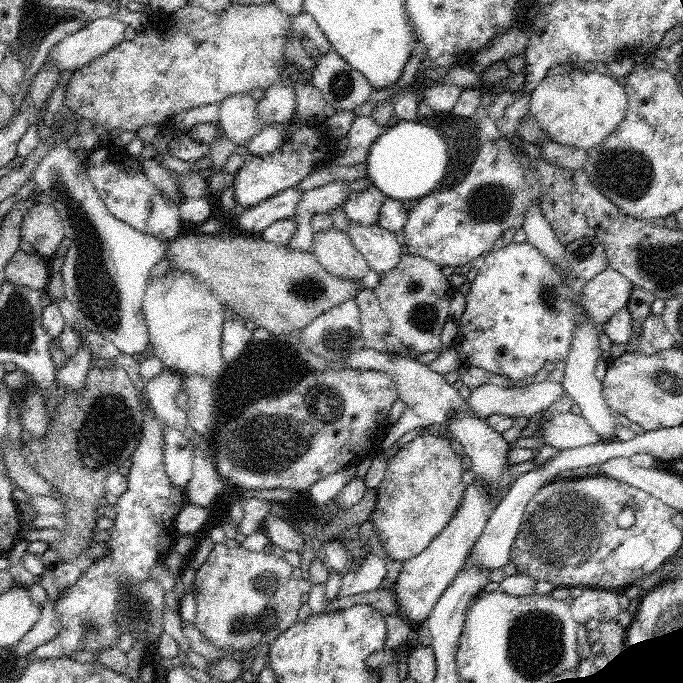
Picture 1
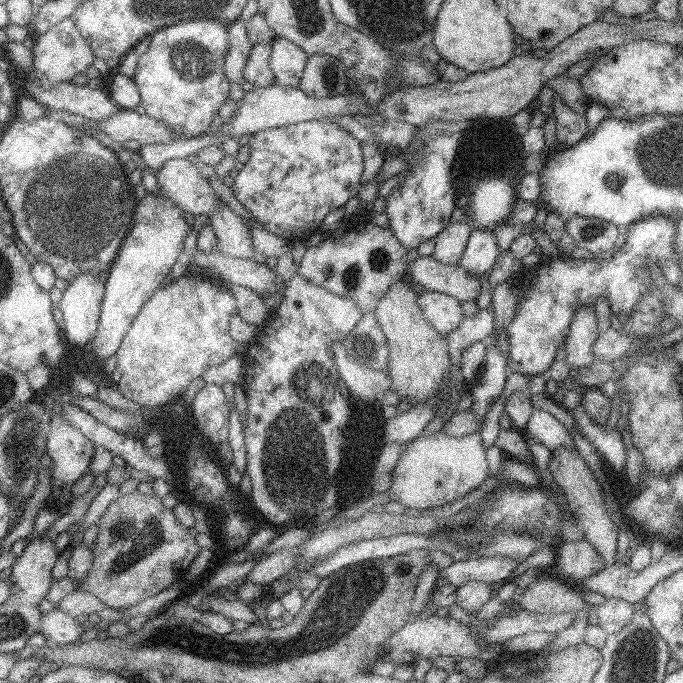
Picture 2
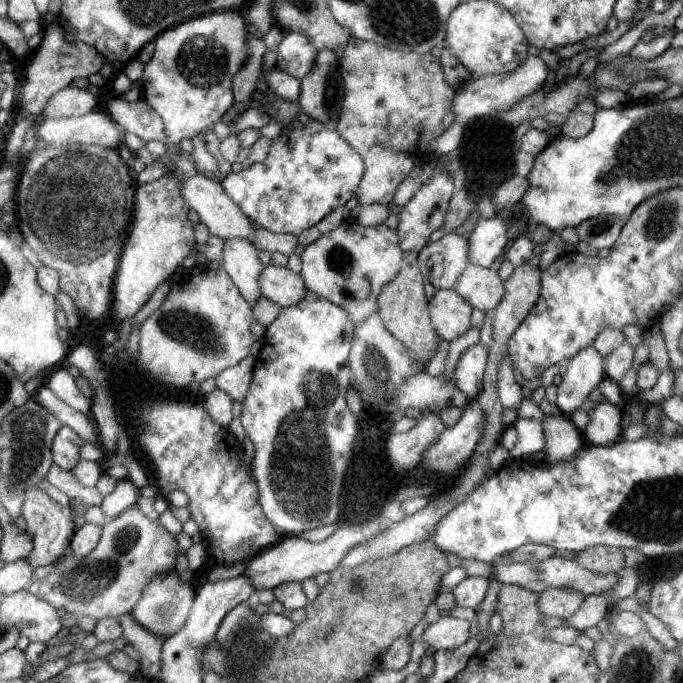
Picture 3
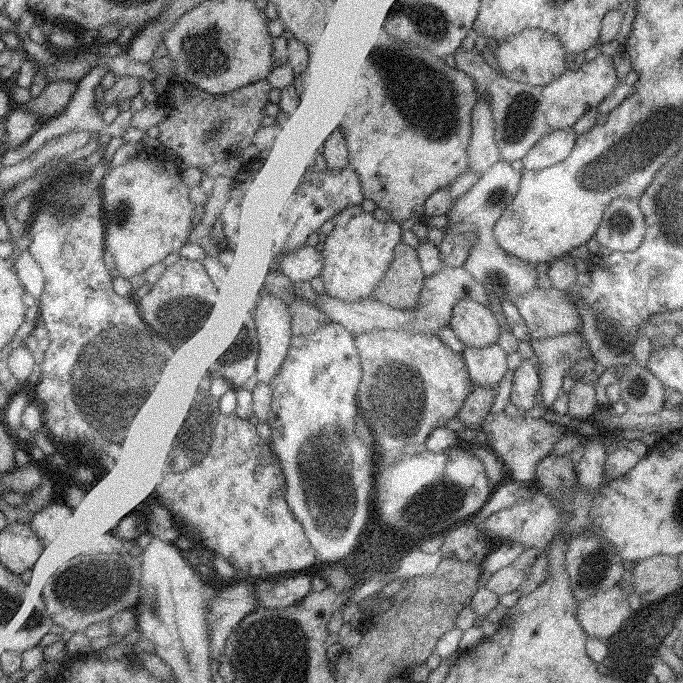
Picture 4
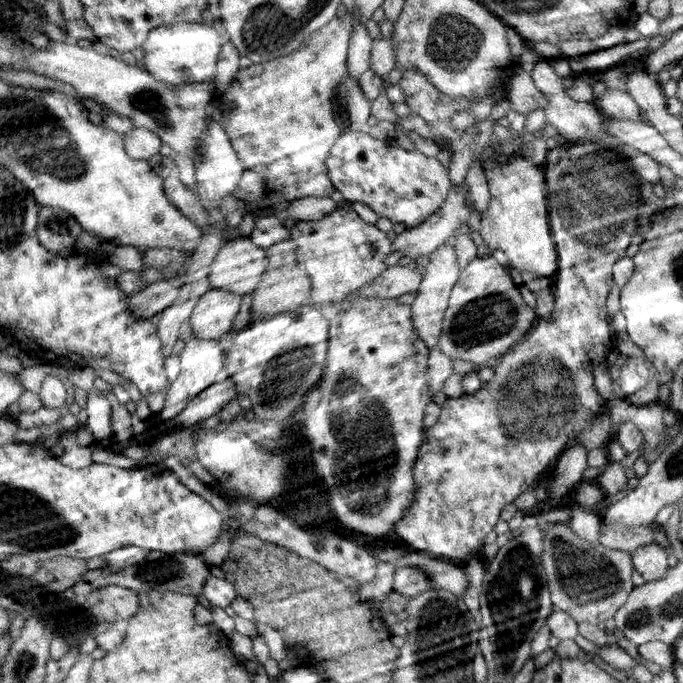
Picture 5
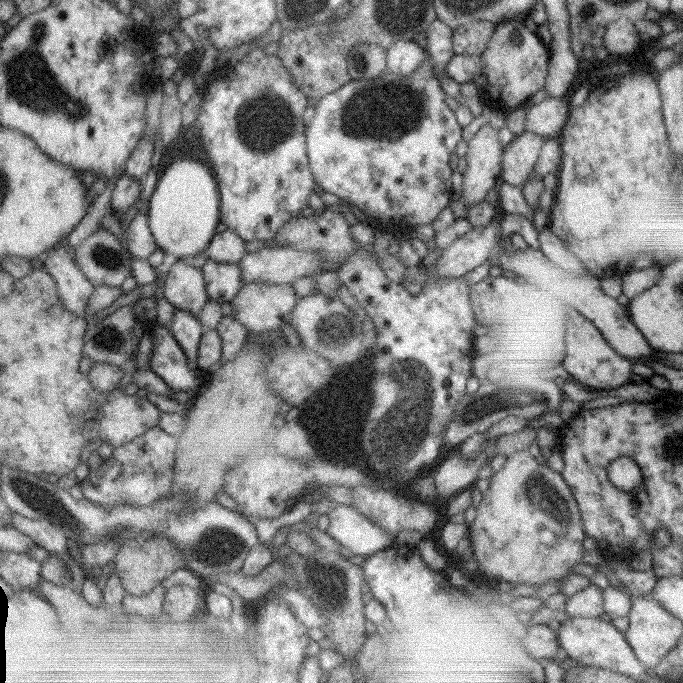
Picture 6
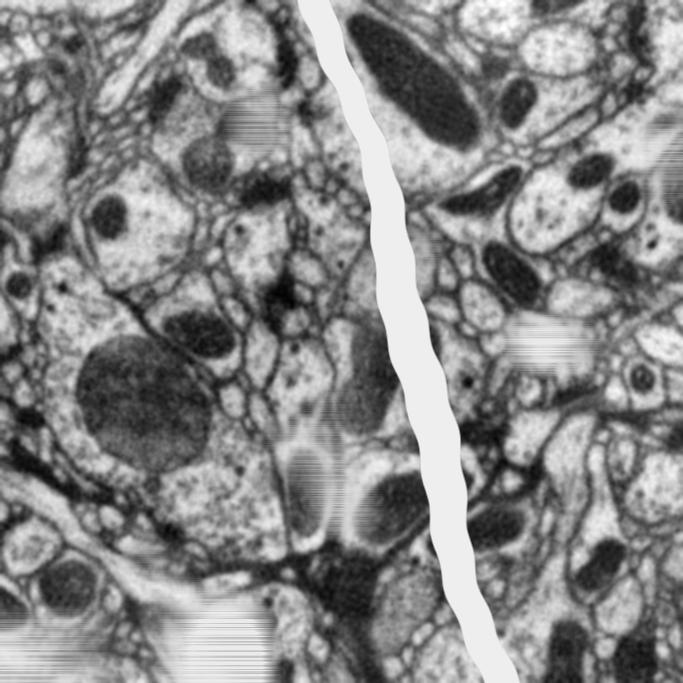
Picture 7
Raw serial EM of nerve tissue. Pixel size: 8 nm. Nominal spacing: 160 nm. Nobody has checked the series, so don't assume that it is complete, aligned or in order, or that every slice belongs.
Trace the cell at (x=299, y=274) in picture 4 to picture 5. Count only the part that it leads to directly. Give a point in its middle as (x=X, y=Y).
(x=420, y=240)

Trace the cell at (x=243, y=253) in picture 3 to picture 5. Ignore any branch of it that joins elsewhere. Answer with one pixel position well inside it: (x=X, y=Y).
(x=440, y=274)

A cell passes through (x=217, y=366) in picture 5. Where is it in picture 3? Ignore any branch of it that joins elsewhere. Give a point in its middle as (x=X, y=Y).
(x=469, y=374)

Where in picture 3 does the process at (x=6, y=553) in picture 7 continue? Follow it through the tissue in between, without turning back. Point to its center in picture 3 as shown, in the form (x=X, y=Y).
(x=14, y=577)

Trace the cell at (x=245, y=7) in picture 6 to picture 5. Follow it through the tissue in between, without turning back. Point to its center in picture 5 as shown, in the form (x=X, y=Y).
(x=186, y=53)

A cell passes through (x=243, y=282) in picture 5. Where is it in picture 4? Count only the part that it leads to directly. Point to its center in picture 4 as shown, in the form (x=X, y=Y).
(x=441, y=292)

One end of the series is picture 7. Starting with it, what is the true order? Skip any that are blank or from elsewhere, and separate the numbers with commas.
7, 4, 5, 3, 2, 1, 6

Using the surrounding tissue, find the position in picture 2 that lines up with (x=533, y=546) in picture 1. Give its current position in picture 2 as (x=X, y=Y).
(x=69, y=242)

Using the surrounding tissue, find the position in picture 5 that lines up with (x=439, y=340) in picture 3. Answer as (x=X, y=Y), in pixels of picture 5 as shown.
(x=231, y=334)

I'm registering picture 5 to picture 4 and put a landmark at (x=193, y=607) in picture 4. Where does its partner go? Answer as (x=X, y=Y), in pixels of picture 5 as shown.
(x=505, y=594)

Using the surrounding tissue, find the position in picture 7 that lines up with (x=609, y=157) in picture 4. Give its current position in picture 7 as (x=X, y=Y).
(x=620, y=146)

